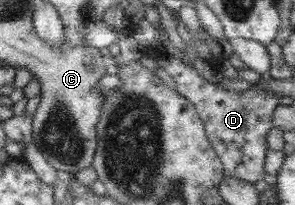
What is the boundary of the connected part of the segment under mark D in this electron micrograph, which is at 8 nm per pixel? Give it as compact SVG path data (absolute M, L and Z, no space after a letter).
M171 55L157 56L155 60L157 67L173 79L177 94L193 104L195 113L202 121L205 136L221 161L224 177L239 178L253 184L263 183L268 178L263 169L265 150L268 149L266 134L273 126L271 114L278 106L277 94L257 89L256 86L241 92L223 90L217 83L207 82L195 69Z

